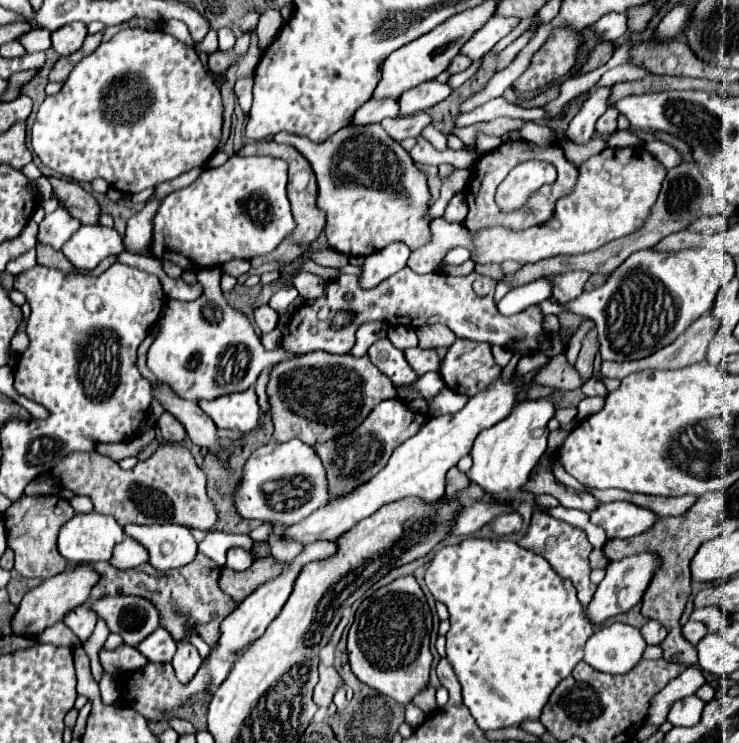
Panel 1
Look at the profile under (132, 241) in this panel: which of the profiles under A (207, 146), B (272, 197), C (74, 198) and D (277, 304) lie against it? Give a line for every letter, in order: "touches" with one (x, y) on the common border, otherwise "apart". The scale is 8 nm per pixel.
A: touches (180, 175)
B: touches (162, 202)
C: apart
D: apart

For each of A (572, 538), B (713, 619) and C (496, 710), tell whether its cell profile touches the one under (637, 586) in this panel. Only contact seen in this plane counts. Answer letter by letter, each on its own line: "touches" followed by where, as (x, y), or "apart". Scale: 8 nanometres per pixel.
A: touches (592, 597)
B: apart
C: touches (589, 619)

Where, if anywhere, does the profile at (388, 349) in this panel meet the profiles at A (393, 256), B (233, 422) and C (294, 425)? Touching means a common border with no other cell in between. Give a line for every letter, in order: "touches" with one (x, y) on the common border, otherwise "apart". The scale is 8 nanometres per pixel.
A: apart
B: apart
C: touches (380, 370)

